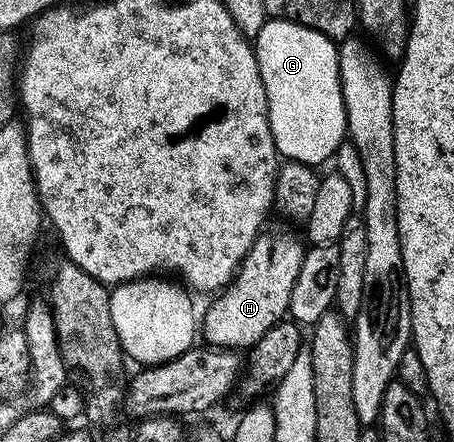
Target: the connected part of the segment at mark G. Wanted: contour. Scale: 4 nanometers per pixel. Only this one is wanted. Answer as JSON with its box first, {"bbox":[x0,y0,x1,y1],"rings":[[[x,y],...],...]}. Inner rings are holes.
{"bbox":[254,18,346,165],"rings":[[[265,18],[254,36],[256,64],[266,89],[268,124],[276,150],[285,160],[309,165],[329,162],[346,139],[336,48],[322,33],[285,19]]]}

